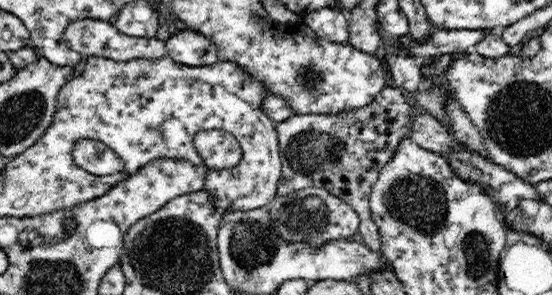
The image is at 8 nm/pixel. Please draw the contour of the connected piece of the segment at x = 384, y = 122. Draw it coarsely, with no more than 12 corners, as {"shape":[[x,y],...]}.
{"shape":[[385,87],[366,107],[292,114],[263,98],[277,194],[328,190],[382,253],[370,192],[418,112]]}

